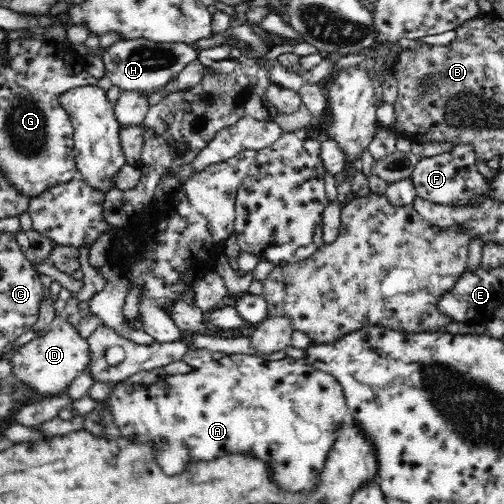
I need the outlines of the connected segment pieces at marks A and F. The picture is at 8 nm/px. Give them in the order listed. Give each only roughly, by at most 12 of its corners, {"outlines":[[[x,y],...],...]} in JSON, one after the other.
{"outlines":[[[188,352],[107,400],[168,476],[248,453],[310,495],[351,422],[306,358]],[[472,145],[419,156],[418,198],[475,207],[491,191]]]}

